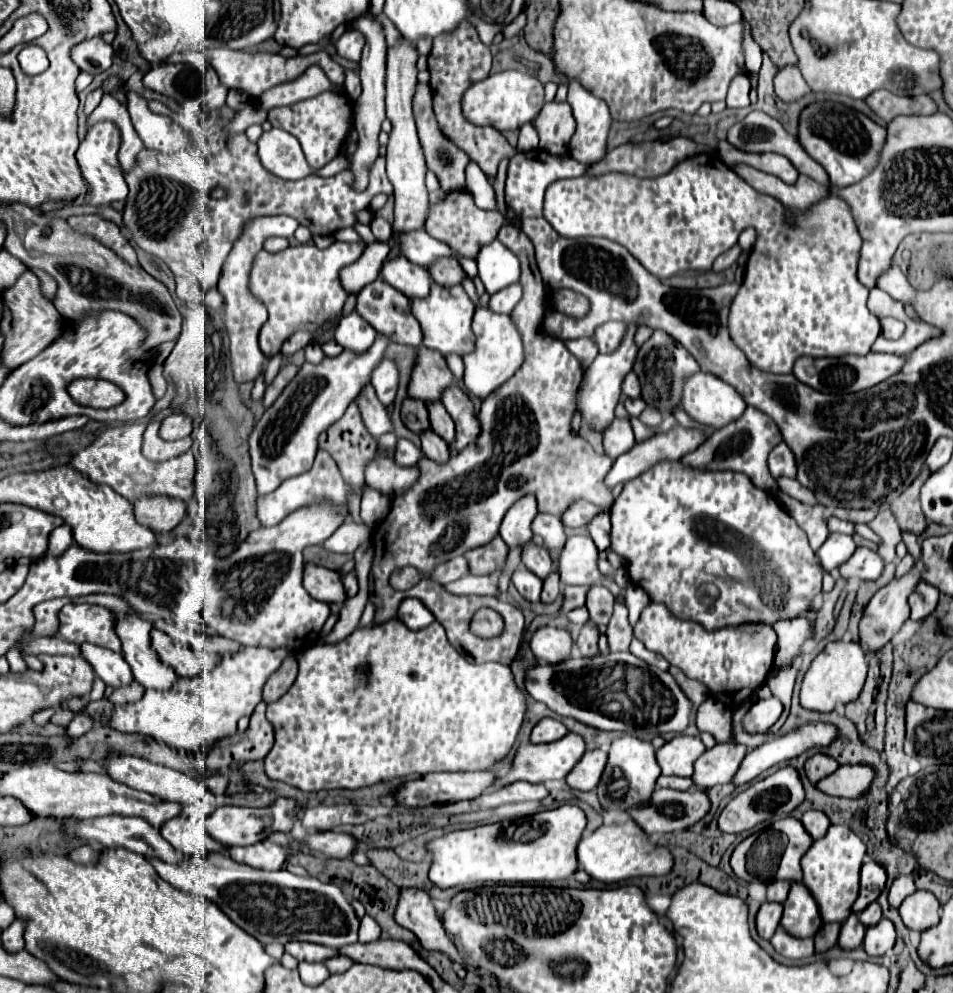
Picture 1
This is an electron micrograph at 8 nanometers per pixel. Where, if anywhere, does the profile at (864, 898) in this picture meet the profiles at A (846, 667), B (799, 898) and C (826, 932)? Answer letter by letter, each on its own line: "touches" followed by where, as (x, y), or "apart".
A: apart
B: apart
C: apart

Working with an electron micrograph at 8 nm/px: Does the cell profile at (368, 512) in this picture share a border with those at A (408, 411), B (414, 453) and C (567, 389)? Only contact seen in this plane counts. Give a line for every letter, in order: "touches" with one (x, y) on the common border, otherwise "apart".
A: apart
B: apart
C: touches (389, 509)

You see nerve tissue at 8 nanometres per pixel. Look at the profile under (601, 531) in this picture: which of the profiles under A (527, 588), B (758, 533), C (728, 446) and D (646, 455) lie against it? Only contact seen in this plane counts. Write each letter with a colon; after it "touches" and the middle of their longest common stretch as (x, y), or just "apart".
A: apart
B: touches (610, 528)
C: apart
D: apart

